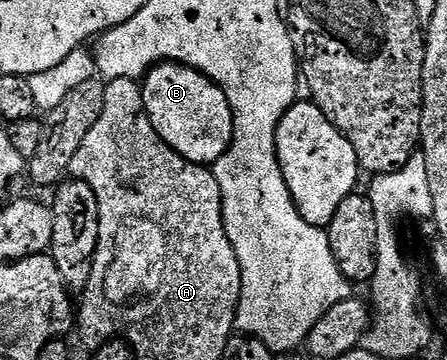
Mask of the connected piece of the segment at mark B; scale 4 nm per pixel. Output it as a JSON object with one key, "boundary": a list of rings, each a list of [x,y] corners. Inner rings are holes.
{"boundary":[[[162,62],[144,80],[149,116],[163,139],[193,164],[213,166],[234,141],[234,107],[222,85],[181,62]]]}

